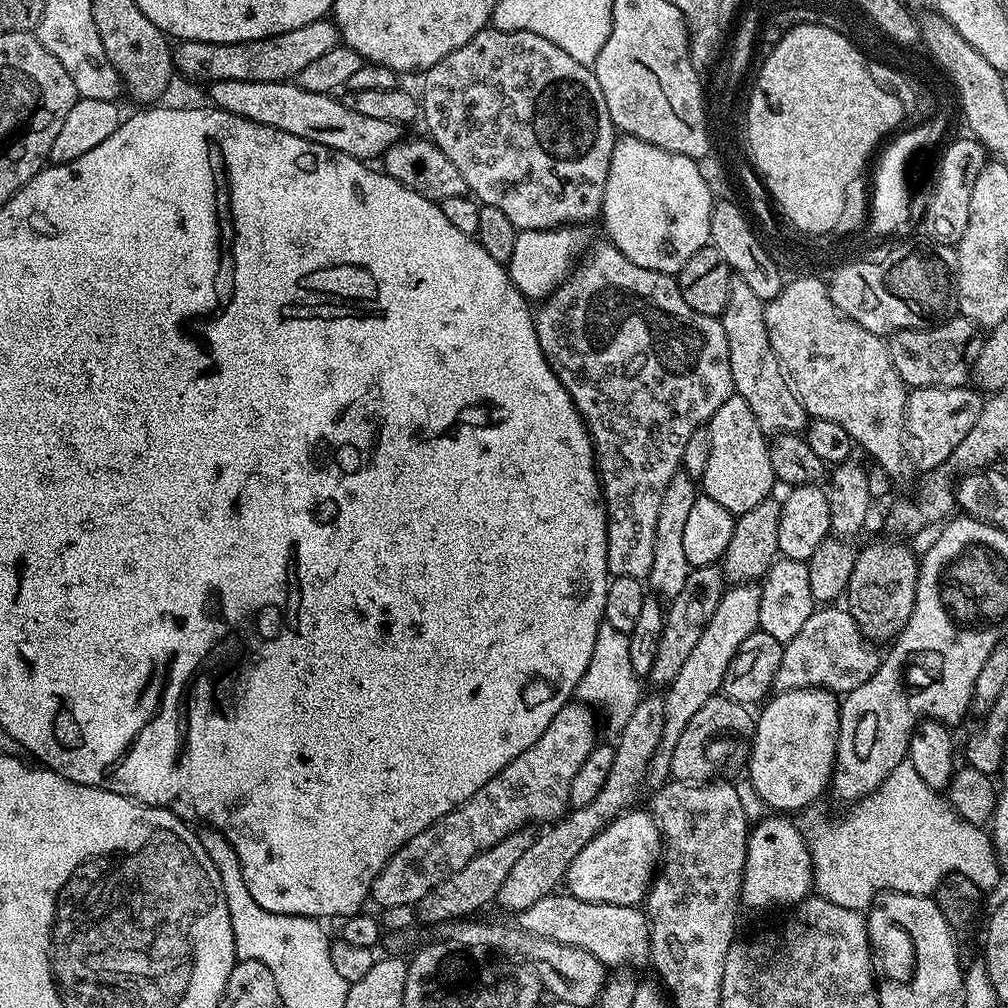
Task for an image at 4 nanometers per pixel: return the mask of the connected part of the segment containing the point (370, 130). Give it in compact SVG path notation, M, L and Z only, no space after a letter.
M213 80L207 88L208 96L212 99L209 101L222 112L277 128L310 142L318 142L330 150L353 156L355 160L372 162L375 156L376 159L383 157L401 139L401 125L358 114L358 110L351 103L343 104L336 100L340 98L332 94L314 94L310 90L302 90L296 82Z

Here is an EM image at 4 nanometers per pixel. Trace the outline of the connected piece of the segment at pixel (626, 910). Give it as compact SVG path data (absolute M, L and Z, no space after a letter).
M553 894L534 902L534 906L519 913L518 924L530 934L538 934L566 946L590 950L598 962L612 970L619 966L649 963L651 950L648 917L639 907L631 904L586 902L567 894Z

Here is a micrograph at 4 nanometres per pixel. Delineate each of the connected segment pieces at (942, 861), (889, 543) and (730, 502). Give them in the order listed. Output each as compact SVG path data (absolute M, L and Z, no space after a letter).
M907 758L868 796L855 801L841 820L831 824L816 820L806 828L808 852L812 856L814 888L834 906L868 910L885 892L932 896L936 887L950 874L966 874L982 890L989 890L1002 879L1000 862L991 835L981 825L966 822L937 789L932 788L914 770Z
M888 539L892 540L872 540L857 551L854 574L850 574L846 593L848 613L858 622L858 630L862 630L864 637L873 642L895 640L906 622L910 622L918 590L920 562L917 553L912 553L911 546L900 541L903 539Z
M732 395L714 410L712 419L706 425L709 434L710 454L702 477L703 495L714 498L718 506L732 513L733 517L754 510L758 502L773 495L772 484L777 483L774 466L770 466L769 437L758 426L754 410L746 406L746 398Z

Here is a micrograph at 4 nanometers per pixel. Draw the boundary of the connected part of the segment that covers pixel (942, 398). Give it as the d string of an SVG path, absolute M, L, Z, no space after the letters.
M963 386L956 388L913 388L908 393L908 405L906 406L906 418L904 426L910 437L910 452L916 455L916 464L923 470L931 470L947 465L950 454L954 454L954 446L970 434L970 426L978 422L978 414L982 414L985 397L975 387Z

